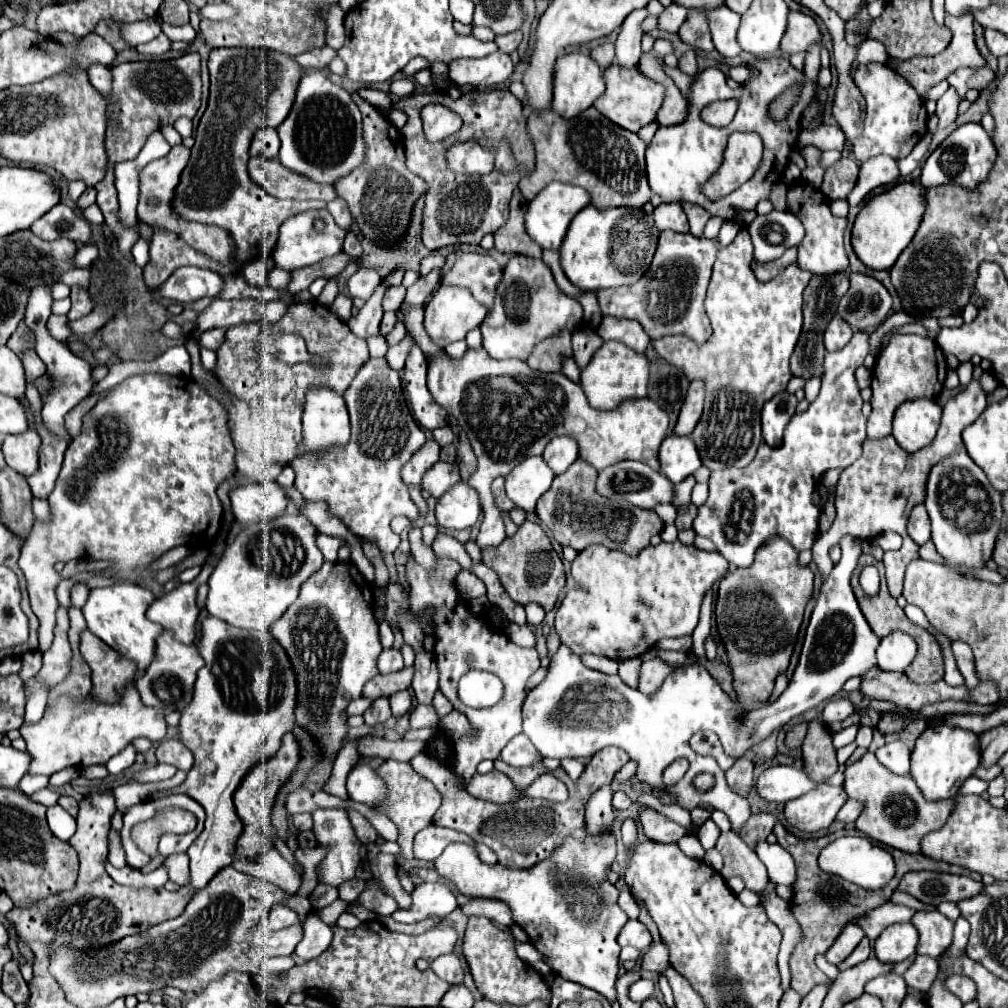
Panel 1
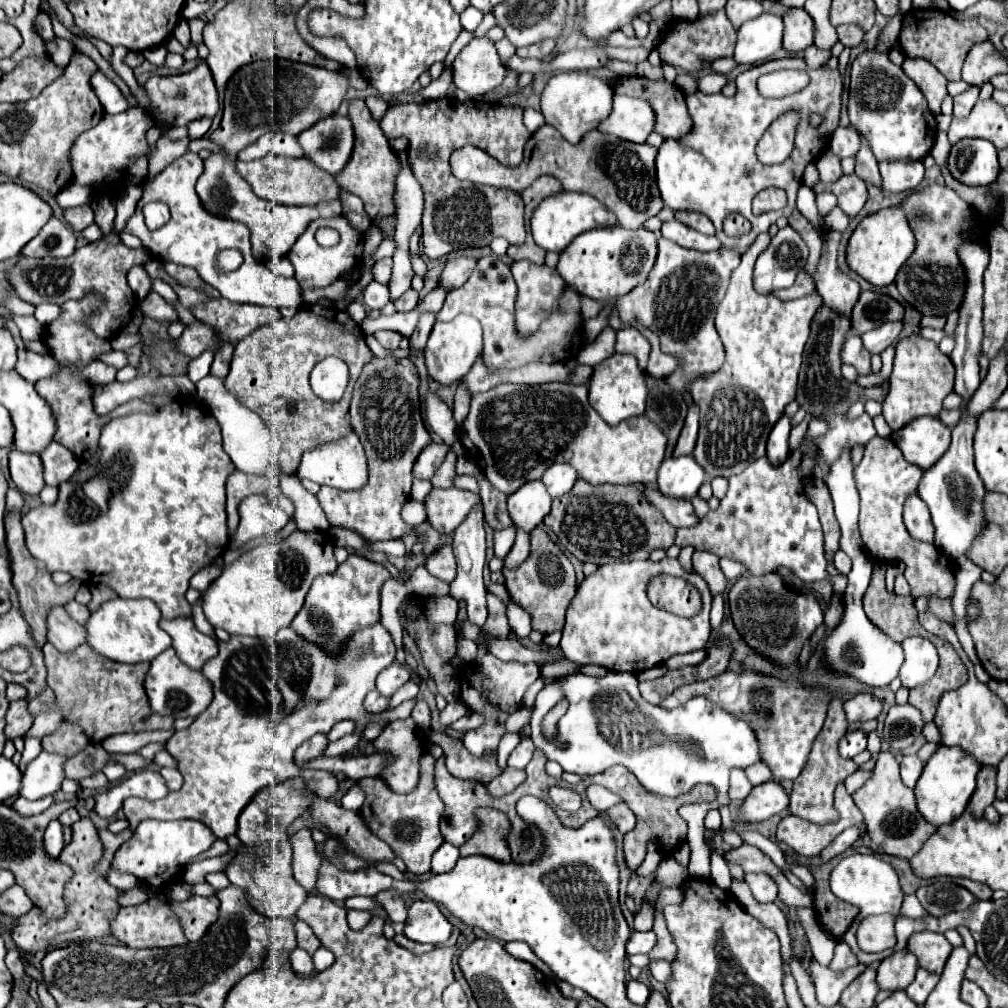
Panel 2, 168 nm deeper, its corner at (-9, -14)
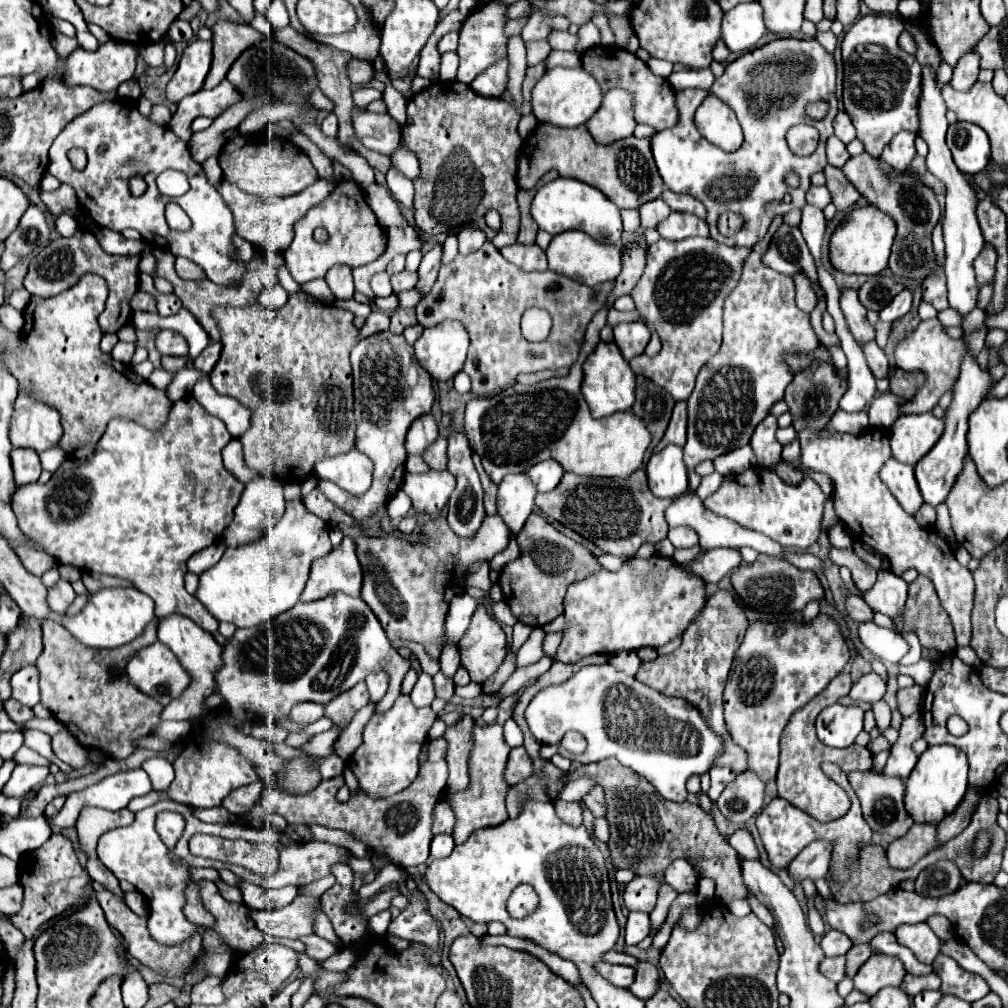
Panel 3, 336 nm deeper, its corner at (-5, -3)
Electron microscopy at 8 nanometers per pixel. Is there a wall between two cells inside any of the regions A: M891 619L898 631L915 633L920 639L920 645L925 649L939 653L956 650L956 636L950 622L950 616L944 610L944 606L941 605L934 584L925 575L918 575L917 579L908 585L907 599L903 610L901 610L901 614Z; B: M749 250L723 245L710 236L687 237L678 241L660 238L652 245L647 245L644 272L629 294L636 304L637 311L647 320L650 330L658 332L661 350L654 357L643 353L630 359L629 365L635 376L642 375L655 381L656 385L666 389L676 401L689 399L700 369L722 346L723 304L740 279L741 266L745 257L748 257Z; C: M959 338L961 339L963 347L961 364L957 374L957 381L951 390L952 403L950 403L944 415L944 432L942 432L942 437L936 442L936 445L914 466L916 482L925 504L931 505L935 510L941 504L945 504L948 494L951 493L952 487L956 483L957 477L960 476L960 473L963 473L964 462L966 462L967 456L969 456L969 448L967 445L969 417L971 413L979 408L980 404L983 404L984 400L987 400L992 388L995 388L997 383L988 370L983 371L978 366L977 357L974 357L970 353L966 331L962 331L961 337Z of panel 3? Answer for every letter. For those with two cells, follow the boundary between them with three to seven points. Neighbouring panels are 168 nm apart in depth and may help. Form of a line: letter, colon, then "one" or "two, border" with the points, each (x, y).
A: one
B: one
C: one

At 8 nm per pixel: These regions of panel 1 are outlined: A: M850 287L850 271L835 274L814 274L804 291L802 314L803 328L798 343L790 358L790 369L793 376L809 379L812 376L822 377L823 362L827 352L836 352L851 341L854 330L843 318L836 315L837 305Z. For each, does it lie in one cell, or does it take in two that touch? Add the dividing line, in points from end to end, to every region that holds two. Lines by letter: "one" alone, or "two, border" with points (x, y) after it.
A: two, border (835, 315), (826, 324), (822, 334), (822, 342), (827, 351)

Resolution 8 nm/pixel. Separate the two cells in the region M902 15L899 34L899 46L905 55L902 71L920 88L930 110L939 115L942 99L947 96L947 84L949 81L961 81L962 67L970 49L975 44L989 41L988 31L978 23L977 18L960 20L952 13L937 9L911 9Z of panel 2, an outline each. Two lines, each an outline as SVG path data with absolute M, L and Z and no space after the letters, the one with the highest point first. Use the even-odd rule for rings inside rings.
M911 9L902 15L904 18L899 34L899 46L904 51L904 55L928 60L948 81L961 81L962 67L970 49L975 44L989 41L988 31L978 23L977 18L960 20L952 13L937 9Z
M905 56L901 67L906 76L920 88L930 110L939 115L942 99L947 96L948 79L928 60Z

